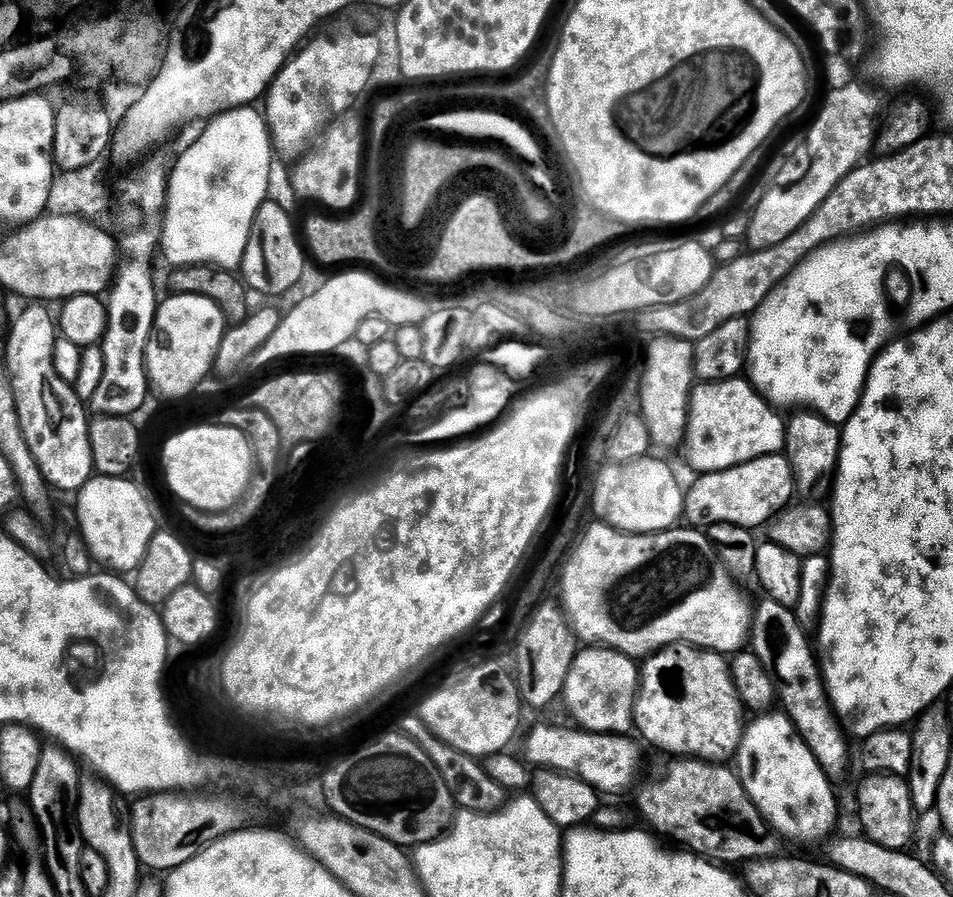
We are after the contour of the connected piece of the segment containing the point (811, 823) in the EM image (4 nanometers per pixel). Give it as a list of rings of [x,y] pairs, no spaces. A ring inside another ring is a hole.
[[[769,710],[753,720],[756,721],[745,727],[740,751],[734,757],[746,794],[785,841],[831,837],[836,824],[833,781],[803,741],[794,722],[780,710]]]

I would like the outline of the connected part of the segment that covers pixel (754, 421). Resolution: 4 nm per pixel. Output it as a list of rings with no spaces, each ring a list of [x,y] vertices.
[[[744,378],[697,385],[689,404],[688,430],[684,443],[684,450],[688,452],[688,460],[695,473],[721,472],[727,468],[736,468],[739,464],[749,464],[763,456],[783,453],[786,448],[786,420],[771,406]]]

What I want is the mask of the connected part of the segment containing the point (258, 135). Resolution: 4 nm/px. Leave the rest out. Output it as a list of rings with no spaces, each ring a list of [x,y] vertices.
[[[252,106],[236,108],[232,112],[224,112],[221,116],[217,116],[215,120],[207,121],[203,125],[204,133],[181,154],[176,168],[174,164],[174,167],[171,169],[168,178],[168,208],[164,211],[164,231],[162,233],[162,256],[164,252],[165,258],[172,263],[170,265],[211,265],[216,269],[239,269],[242,258],[246,254],[246,246],[252,233],[254,218],[258,214],[258,210],[264,205],[264,201],[269,199],[270,192],[268,192],[268,187],[272,184],[272,152],[274,153],[272,134],[268,130],[267,119],[261,113],[259,116],[255,112],[256,110]]]

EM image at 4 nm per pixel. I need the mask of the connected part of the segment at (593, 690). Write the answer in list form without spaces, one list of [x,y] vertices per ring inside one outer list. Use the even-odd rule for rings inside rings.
[[[603,646],[585,647],[577,651],[576,661],[570,666],[570,674],[564,683],[562,704],[568,707],[569,714],[577,720],[575,723],[585,732],[631,733],[636,698],[640,691],[640,673],[641,669],[633,657]]]

